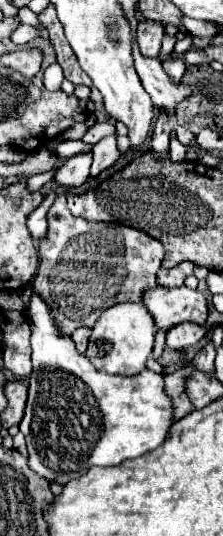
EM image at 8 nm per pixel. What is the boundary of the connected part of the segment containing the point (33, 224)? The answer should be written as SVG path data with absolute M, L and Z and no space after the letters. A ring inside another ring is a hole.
M51 188L51 192L49 192L49 194L45 196L45 200L41 202L41 206L39 206L37 210L33 210L31 216L27 218L29 232L31 232L33 240L37 240L37 242L41 242L41 240L47 236L47 228L49 228L49 224L47 224L47 210L49 210L51 204L55 202L55 198L57 198L57 190Z

